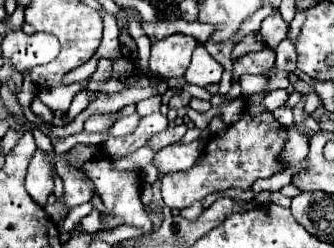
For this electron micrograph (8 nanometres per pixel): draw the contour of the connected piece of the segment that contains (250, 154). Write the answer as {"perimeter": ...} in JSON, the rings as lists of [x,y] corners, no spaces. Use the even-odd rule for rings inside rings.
{"perimeter":[[[276,67],[266,71],[268,75],[268,85],[264,87],[262,93],[256,93],[252,97],[246,97],[246,109],[244,115],[228,127],[228,131],[220,137],[212,137],[202,153],[202,157],[194,163],[192,169],[182,171],[182,173],[168,173],[162,177],[162,199],[170,209],[184,209],[192,201],[204,199],[210,193],[220,193],[226,189],[250,189],[256,179],[270,177],[284,167],[278,163],[278,153],[282,151],[288,135],[286,129],[274,119],[272,113],[268,113],[260,105],[260,97],[264,93],[276,91],[276,89],[286,89],[288,83],[288,73],[278,71]]]}

